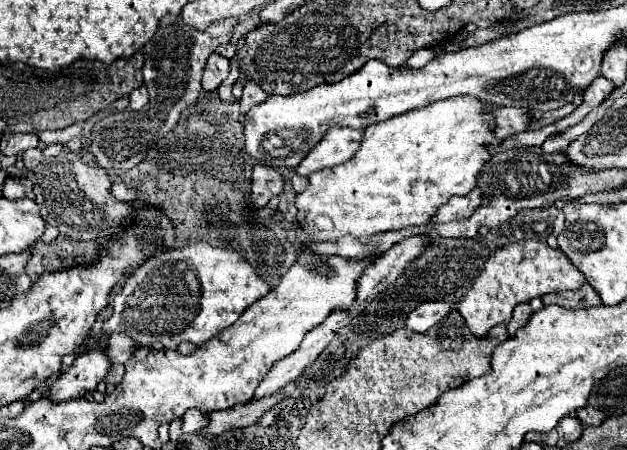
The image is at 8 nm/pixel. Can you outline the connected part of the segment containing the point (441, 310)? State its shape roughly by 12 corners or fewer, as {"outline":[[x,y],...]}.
{"outline":[[424,302],[406,318],[406,328],[426,332],[456,310],[450,302]]}

